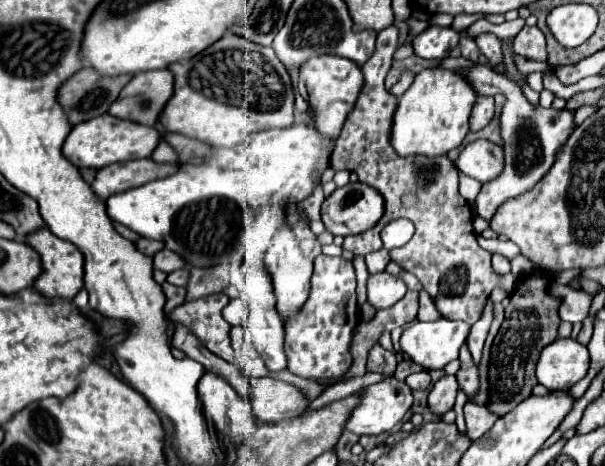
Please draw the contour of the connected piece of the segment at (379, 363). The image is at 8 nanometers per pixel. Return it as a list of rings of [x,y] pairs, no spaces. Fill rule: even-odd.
[[[374,344],[368,354],[368,370],[392,374],[396,370],[396,356],[392,352],[384,350],[380,344]]]

